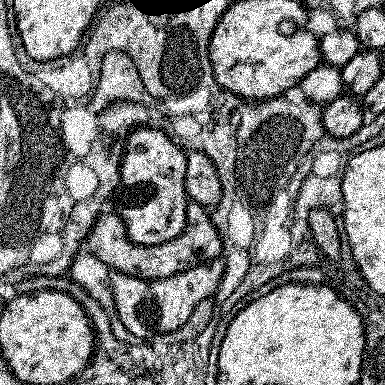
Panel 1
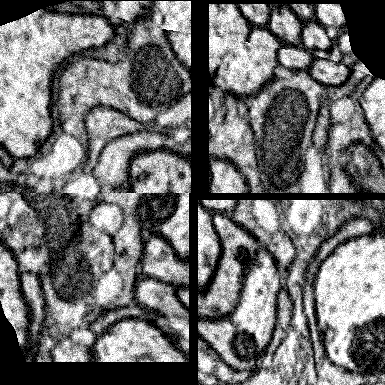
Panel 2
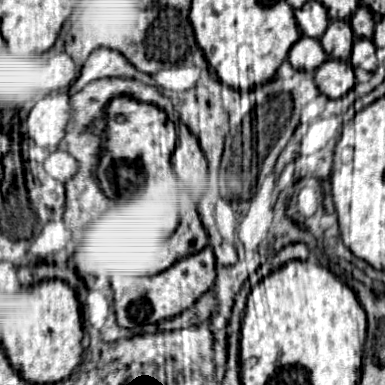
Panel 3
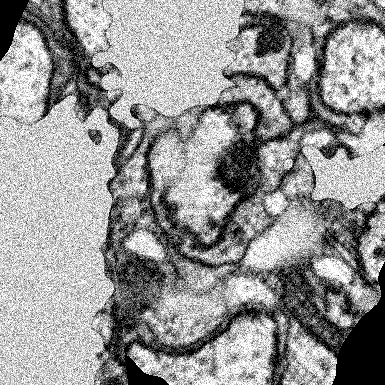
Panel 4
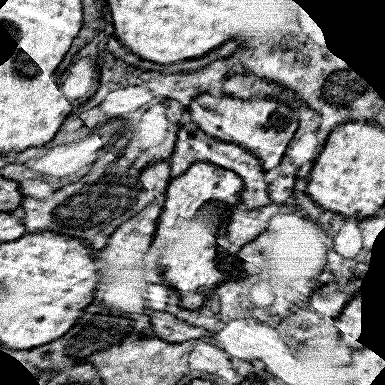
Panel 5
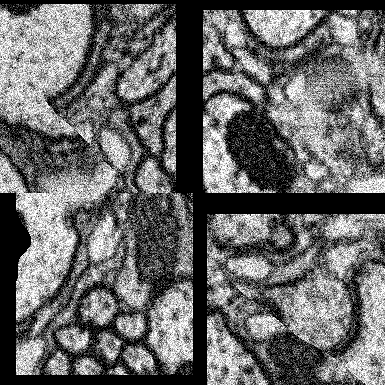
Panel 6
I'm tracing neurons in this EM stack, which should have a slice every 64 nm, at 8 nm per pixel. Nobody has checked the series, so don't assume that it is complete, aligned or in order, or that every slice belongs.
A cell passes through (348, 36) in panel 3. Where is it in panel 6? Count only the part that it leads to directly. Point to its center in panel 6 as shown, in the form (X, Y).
(105, 345)

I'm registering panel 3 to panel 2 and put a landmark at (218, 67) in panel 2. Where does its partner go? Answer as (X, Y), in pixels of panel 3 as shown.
(222, 46)

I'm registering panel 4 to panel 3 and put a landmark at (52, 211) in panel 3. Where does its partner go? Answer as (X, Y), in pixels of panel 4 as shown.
(301, 162)

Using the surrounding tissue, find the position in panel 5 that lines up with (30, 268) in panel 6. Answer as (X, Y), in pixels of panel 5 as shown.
(4, 110)

